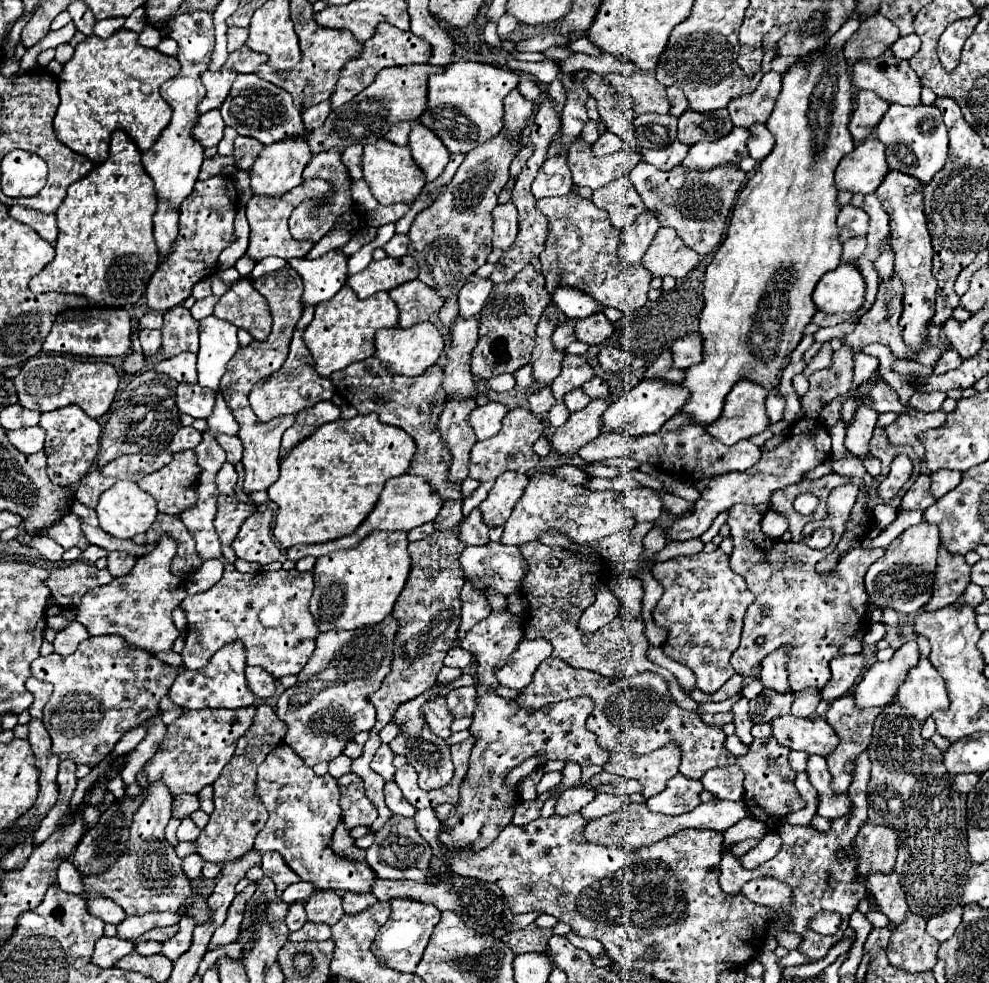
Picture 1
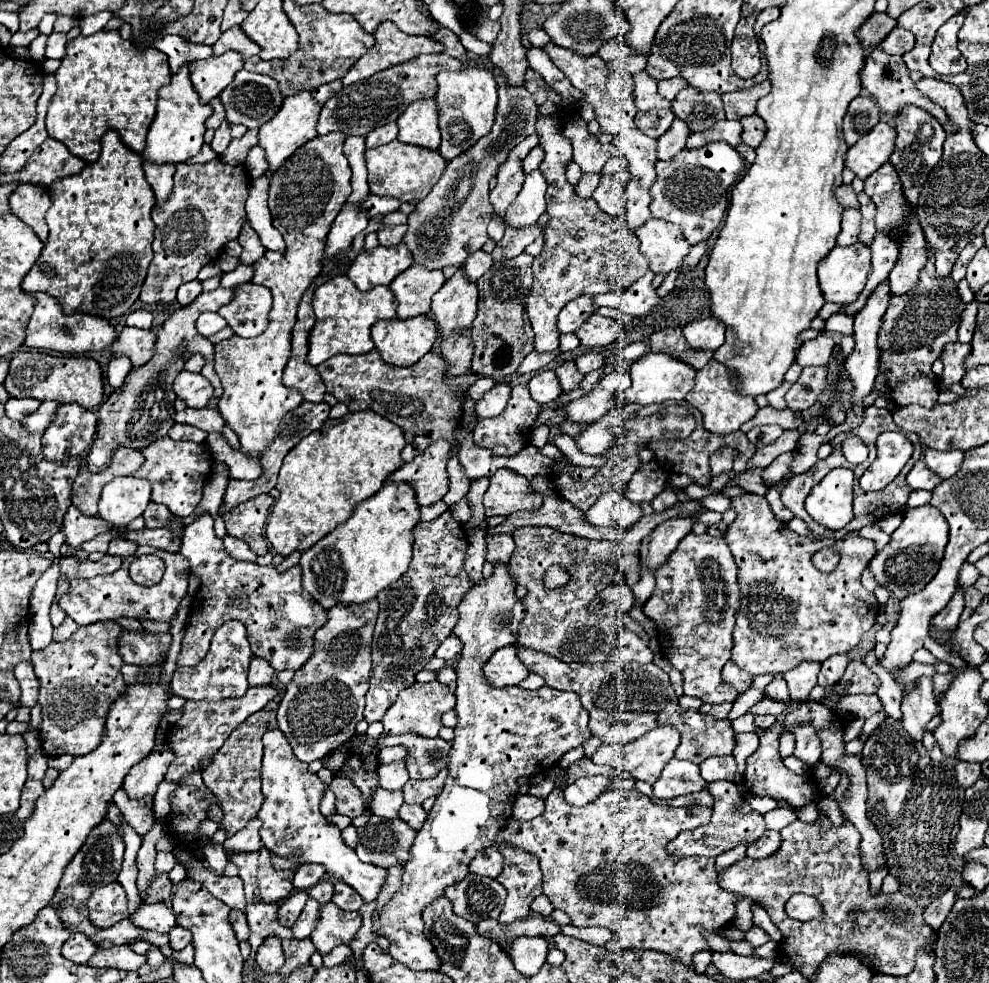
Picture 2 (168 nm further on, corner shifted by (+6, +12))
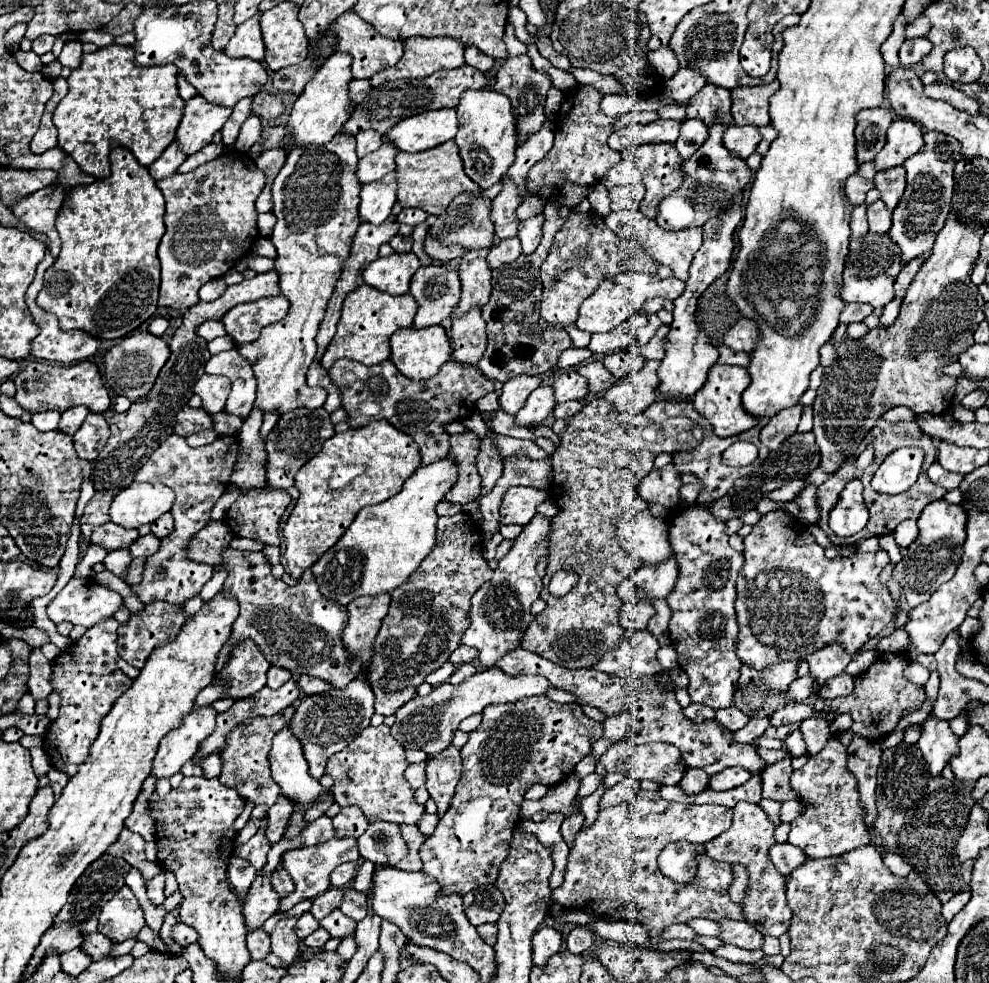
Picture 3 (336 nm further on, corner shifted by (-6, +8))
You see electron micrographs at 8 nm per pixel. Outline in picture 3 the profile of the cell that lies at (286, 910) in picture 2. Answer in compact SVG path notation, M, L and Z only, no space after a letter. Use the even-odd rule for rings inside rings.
M305 912L299 920L297 920L297 926L295 926L295 932L299 936L299 940L303 940L305 936L309 936L311 932L315 932L319 928L319 922L313 918L311 912Z

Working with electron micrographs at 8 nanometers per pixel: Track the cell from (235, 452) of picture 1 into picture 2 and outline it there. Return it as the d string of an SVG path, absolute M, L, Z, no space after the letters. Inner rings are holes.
M185 408L183 412L175 414L175 422L177 424L191 424L191 426L203 428L205 432L221 432L223 430L221 414L211 408L203 408L203 410Z

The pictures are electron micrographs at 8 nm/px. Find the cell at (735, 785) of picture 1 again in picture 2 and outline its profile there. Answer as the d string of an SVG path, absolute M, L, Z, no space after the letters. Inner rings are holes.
M733 756L729 758L707 758L701 764L701 776L707 782L717 782L717 780L733 780L737 772L737 764Z

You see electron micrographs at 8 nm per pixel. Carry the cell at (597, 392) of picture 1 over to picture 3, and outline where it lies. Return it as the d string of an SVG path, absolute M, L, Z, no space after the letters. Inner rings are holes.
M635 348L635 352L625 350L625 352L607 354L607 356L603 356L601 362L603 362L603 366L605 366L615 378L623 378L623 376L629 374L629 372L639 370L639 368L643 366L645 358L643 358L643 356L637 352L637 348Z

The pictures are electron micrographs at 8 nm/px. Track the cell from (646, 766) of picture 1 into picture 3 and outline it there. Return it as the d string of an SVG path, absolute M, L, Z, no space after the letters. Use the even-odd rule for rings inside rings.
M619 740L615 742L603 756L601 764L605 766L607 772L621 772L629 778L637 780L653 780L661 786L675 786L679 784L681 776L685 774L685 762L681 758L681 752L677 746L669 746L667 742L653 742L653 744L633 744L629 740Z

